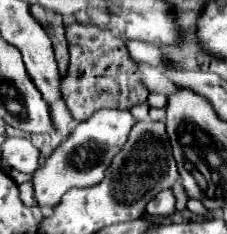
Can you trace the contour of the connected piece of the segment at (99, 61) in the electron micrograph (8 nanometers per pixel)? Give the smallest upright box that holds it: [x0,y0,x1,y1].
[62,23,148,121]

